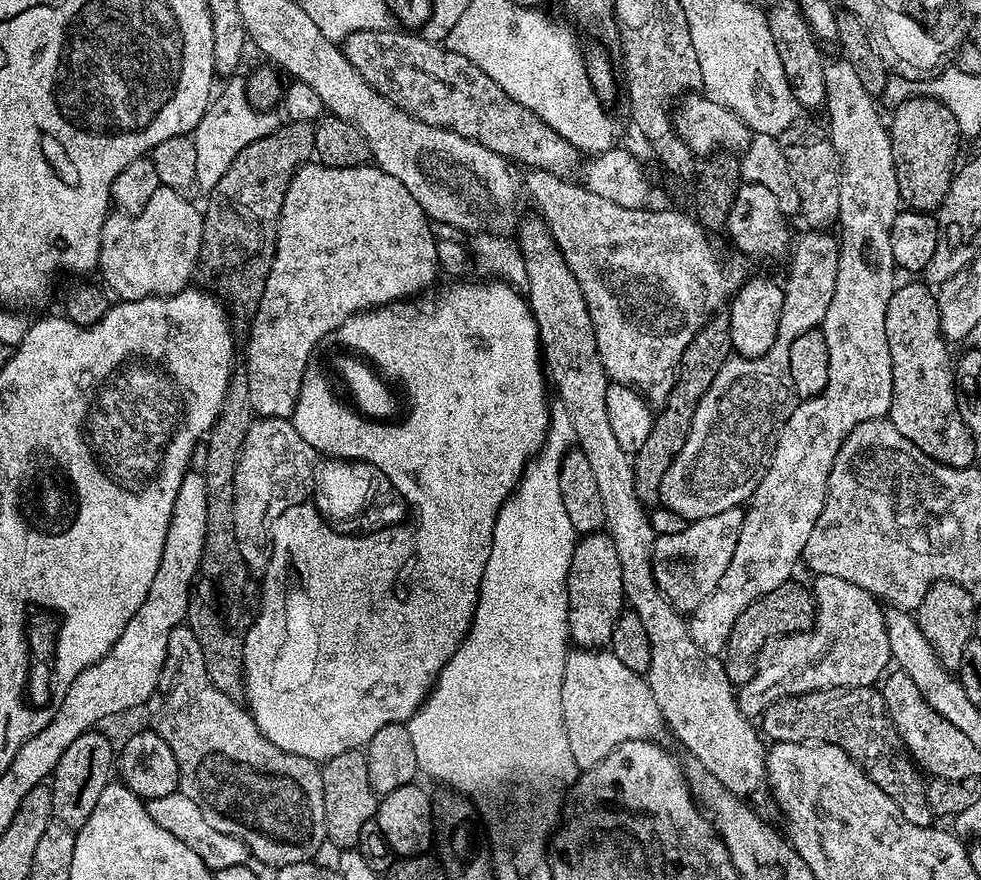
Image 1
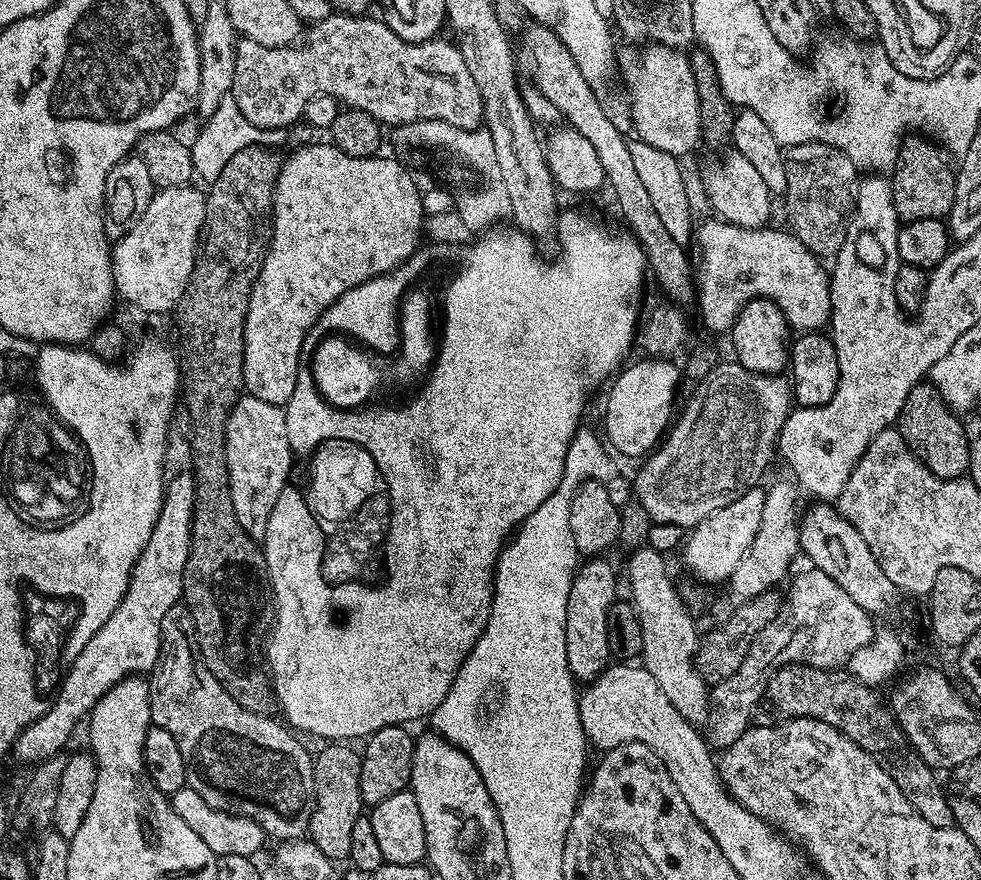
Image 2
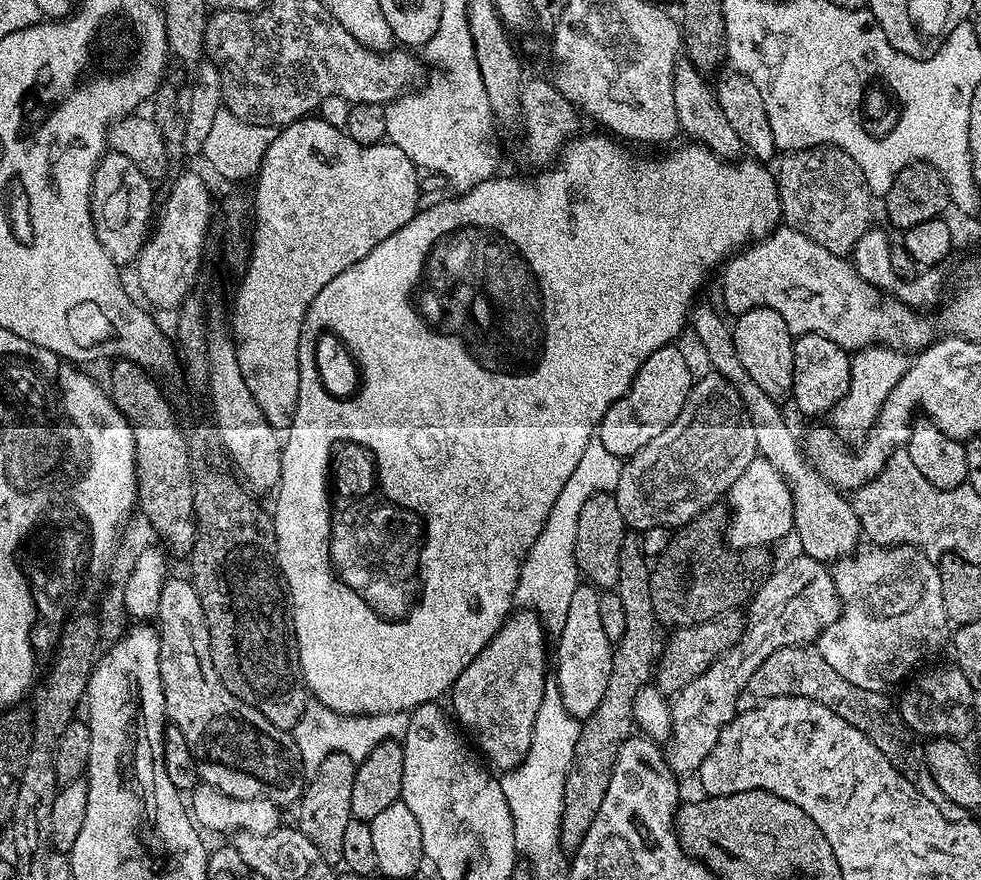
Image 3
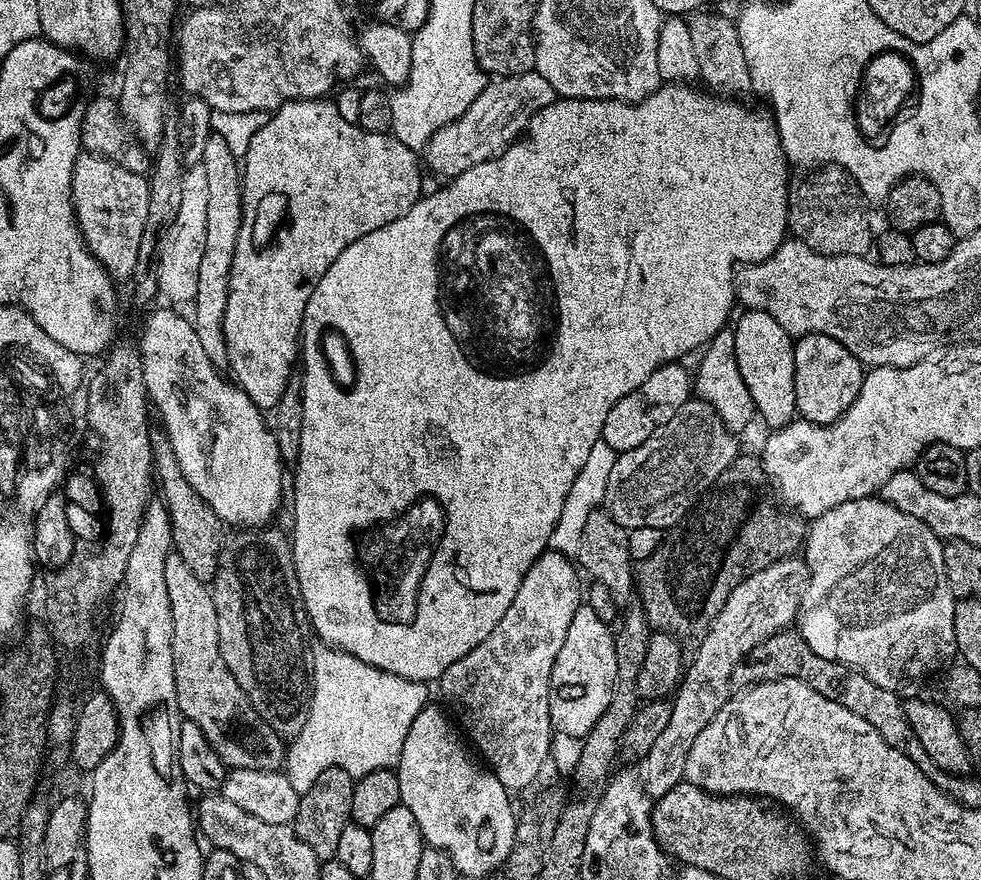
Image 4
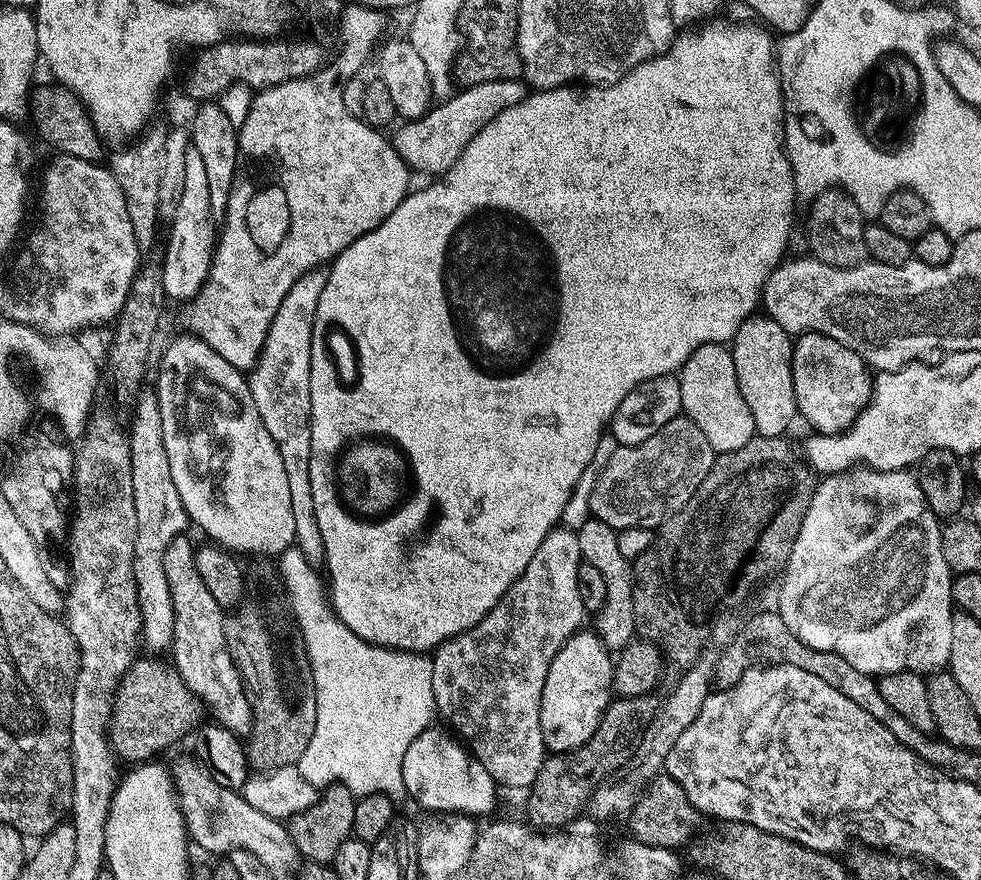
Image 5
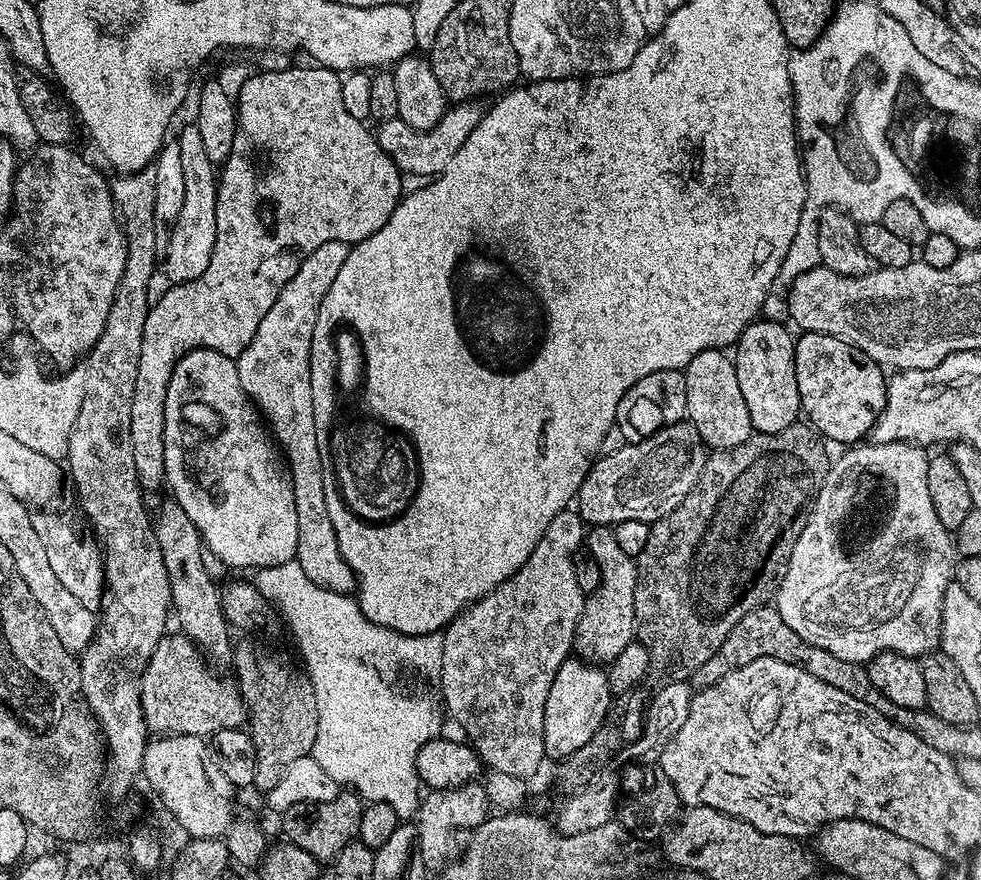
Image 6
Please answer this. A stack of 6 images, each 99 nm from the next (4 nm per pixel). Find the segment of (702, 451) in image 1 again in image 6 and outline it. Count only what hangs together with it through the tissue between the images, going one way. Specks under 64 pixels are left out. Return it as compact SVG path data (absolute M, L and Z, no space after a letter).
M689 422L667 424L652 436L645 436L635 442L626 442L618 450L605 452L589 468L582 486L576 492L575 511L580 513L580 519L588 526L611 526L618 522L646 522L652 525L661 520L690 490L694 482L698 482L698 474L702 474L706 459L706 445L695 426Z

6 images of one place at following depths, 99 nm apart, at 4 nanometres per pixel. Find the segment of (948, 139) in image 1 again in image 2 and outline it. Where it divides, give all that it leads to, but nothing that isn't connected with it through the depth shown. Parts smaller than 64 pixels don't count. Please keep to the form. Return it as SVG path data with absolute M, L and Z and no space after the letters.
M912 134L901 143L900 158L890 176L894 210L901 221L918 218L944 220L947 217L954 206L956 189L956 168L948 165L947 159L949 157L927 135Z

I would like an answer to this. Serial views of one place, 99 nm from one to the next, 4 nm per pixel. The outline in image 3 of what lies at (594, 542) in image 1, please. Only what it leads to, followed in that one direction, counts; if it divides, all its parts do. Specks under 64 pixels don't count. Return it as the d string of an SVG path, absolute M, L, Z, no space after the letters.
M582 582L574 590L574 598L570 598L570 606L566 610L566 622L559 625L560 641L554 644L554 676L556 672L555 691L559 692L562 698L562 706L571 716L583 722L588 719L594 710L602 702L602 694L606 694L606 682L610 682L612 673L612 649L610 638L606 638L606 633L602 631L602 622L598 615L598 602L600 592L591 583Z

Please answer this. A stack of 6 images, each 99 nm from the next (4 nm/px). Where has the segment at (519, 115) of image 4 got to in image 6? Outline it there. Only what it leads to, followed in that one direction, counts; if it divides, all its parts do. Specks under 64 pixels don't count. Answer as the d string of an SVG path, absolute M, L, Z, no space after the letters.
M476 100L453 103L445 111L438 126L434 126L429 132L414 130L399 118L384 118L379 121L380 129L375 129L374 135L378 146L396 163L401 173L432 174L437 177L446 170L446 166L450 166L450 158L454 158L454 154L462 150L474 126L478 126L478 122L483 118L486 108L480 104L483 103Z

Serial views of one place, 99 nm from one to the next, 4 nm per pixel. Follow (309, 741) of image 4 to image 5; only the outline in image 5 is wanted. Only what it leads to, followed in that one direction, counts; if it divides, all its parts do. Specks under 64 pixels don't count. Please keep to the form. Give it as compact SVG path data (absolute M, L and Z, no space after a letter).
M295 544L280 553L278 568L284 582L284 594L299 626L315 684L315 728L310 741L297 764L299 774L317 788L342 783L357 797L381 793L393 801L407 795L402 778L402 759L410 743L418 734L433 725L437 710L434 702L433 664L431 657L421 653L399 652L393 648L378 647L358 638L328 605L323 579L314 570L315 565Z

